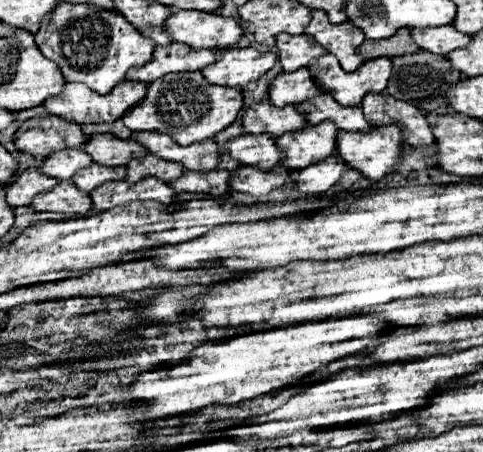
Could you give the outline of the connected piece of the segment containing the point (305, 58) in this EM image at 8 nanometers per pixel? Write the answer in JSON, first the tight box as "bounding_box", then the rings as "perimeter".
{"bounding_box":[276,34,326,72],"perimeter":[[[280,34],[276,36],[276,46],[280,52],[280,64],[284,72],[294,72],[326,54],[324,48],[320,48],[320,44],[316,44],[316,40],[312,40],[306,34]]]}

